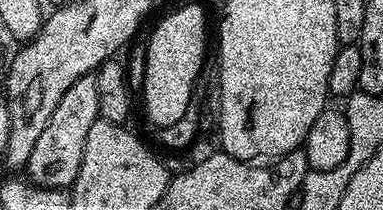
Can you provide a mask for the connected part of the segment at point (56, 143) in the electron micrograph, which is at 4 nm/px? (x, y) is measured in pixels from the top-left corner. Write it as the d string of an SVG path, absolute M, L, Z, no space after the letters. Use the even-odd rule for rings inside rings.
M84 75L63 93L59 105L55 105L55 113L51 113L51 121L47 121L47 129L39 136L39 142L29 158L27 178L38 187L72 188L75 177L79 173L79 165L83 161L83 149L87 141L87 133L91 125L95 125L101 113L101 91L97 88L97 75Z

